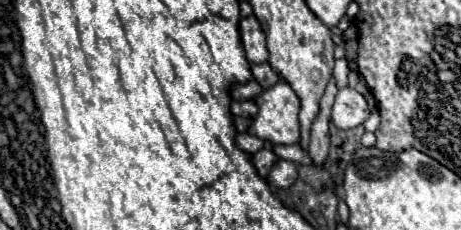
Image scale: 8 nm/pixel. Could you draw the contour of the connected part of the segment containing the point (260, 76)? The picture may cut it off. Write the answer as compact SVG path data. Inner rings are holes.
M261 63L261 65L251 65L251 73L253 73L253 79L263 87L263 89L269 89L271 85L283 81L273 69L269 63Z

